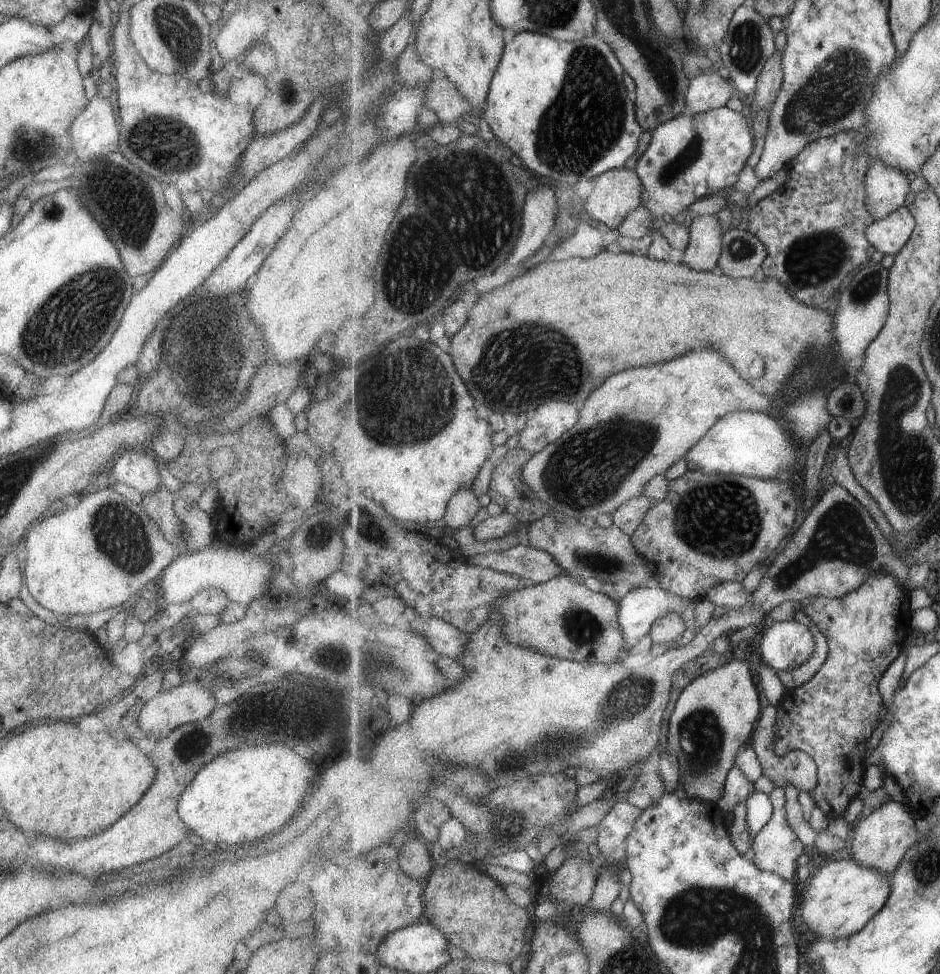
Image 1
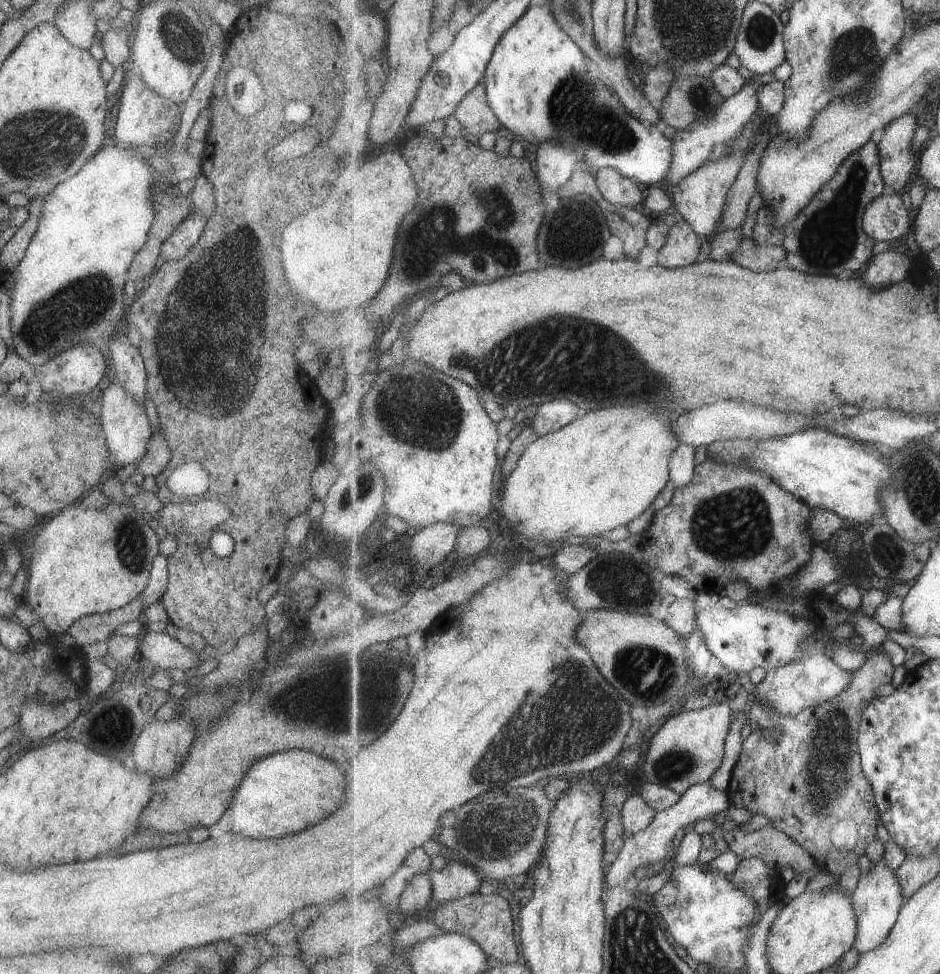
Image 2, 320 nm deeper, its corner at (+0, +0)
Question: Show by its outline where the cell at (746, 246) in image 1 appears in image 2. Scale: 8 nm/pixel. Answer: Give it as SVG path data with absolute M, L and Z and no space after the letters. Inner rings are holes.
M753 238L744 239L736 253L737 264L758 273L779 269L788 258L788 250L785 247L759 244Z

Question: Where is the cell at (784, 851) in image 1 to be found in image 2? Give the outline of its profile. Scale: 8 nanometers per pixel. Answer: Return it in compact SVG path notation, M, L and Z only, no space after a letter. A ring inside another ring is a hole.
M759 857L742 859L731 880L757 901L755 924L773 904L777 905L785 896L786 883L781 872Z

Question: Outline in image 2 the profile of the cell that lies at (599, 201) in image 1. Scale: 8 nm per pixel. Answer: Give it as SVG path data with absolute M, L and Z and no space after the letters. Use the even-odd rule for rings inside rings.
M607 167L595 173L602 195L614 205L635 208L643 200L640 184L619 169Z

